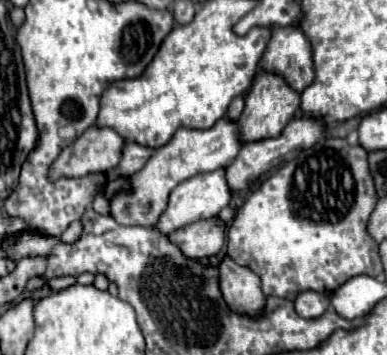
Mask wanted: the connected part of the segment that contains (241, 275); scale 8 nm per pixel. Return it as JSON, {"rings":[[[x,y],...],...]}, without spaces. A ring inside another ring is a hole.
{"rings":[[[229,256],[217,266],[219,270],[219,288],[227,306],[237,314],[259,314],[265,306],[265,296],[259,286],[259,278],[251,268],[235,264]]]}

